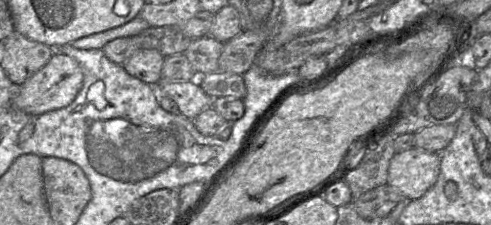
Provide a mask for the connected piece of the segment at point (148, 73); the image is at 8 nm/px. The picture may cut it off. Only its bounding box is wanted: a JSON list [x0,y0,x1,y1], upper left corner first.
[122,49,164,85]

